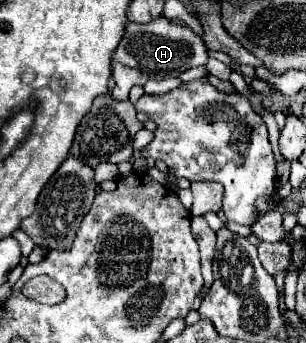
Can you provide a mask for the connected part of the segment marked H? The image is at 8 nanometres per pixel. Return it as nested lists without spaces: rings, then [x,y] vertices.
[[[158,16],[148,24],[130,22],[112,56],[112,62],[124,64],[128,68],[136,68],[152,80],[162,80],[170,76],[176,78],[194,66],[206,64],[206,60],[208,60],[208,54],[202,38],[196,36],[184,22],[168,20],[166,16]]]

